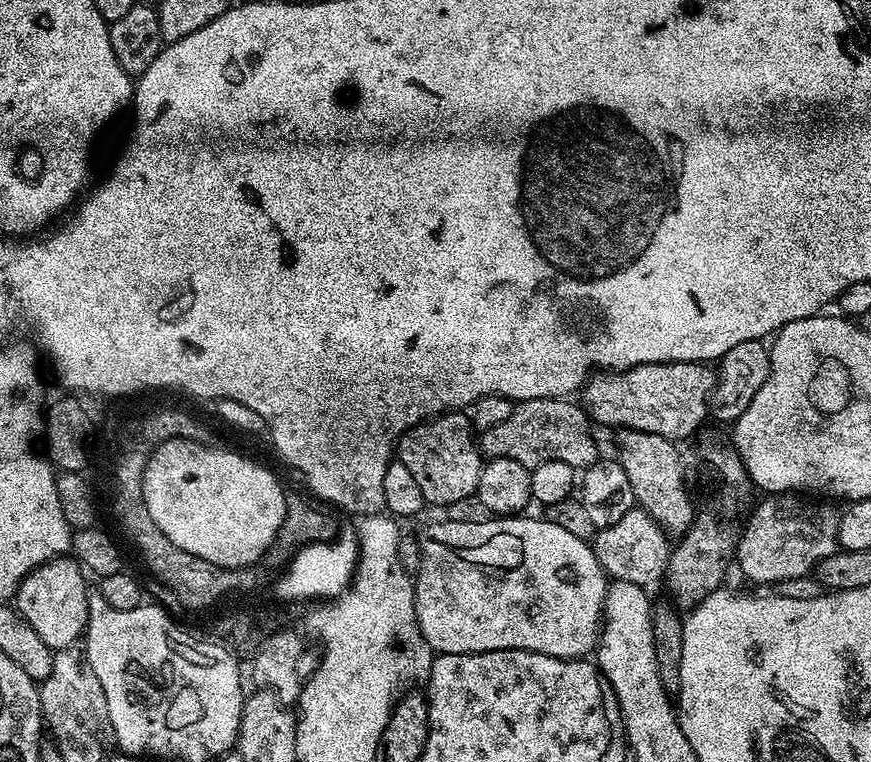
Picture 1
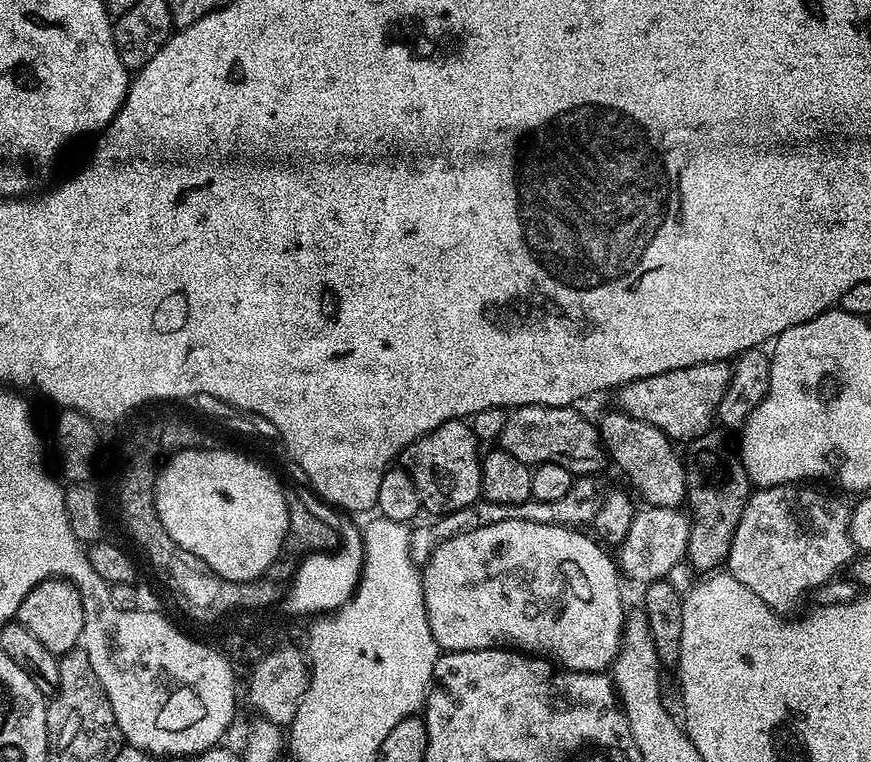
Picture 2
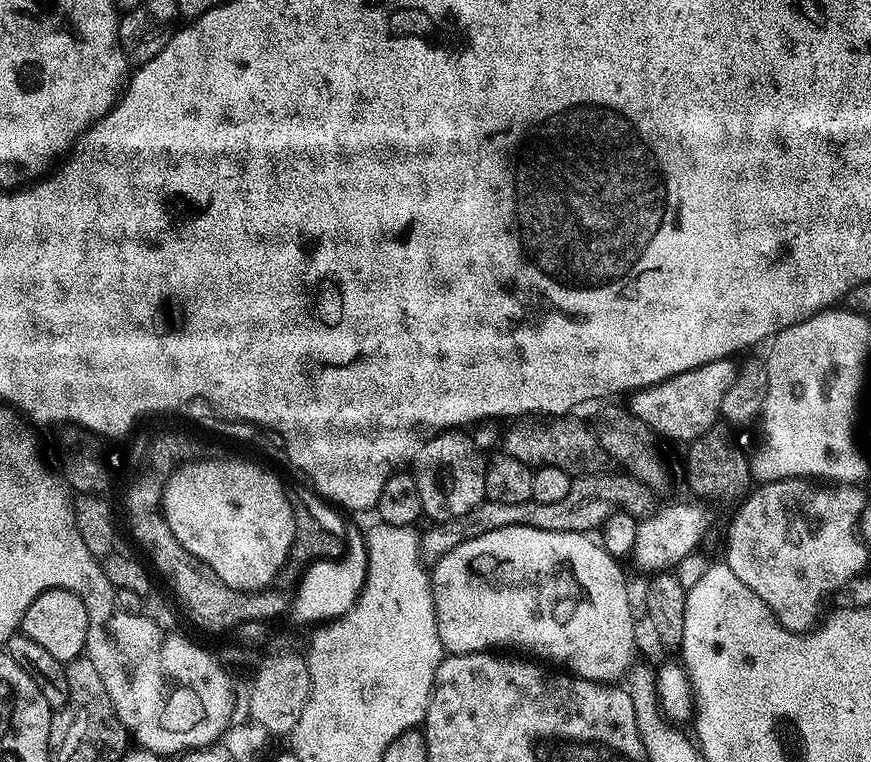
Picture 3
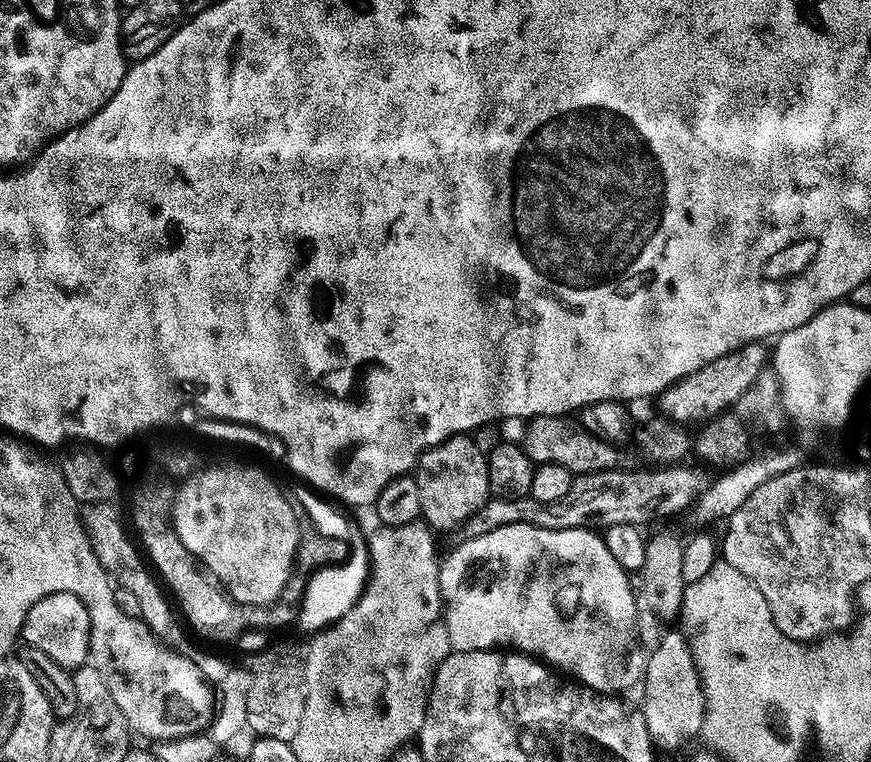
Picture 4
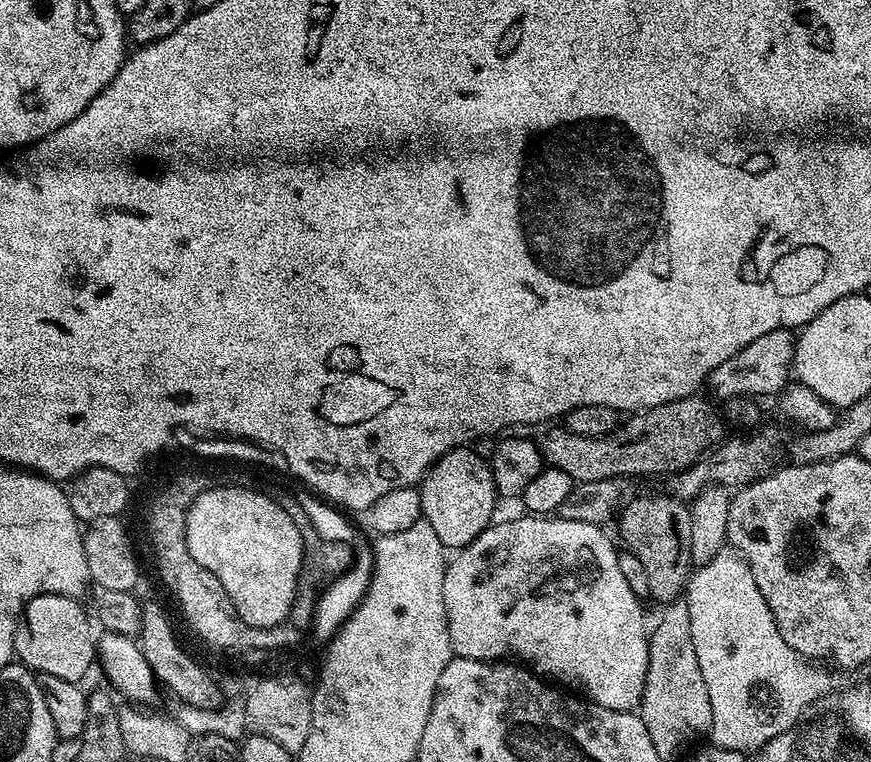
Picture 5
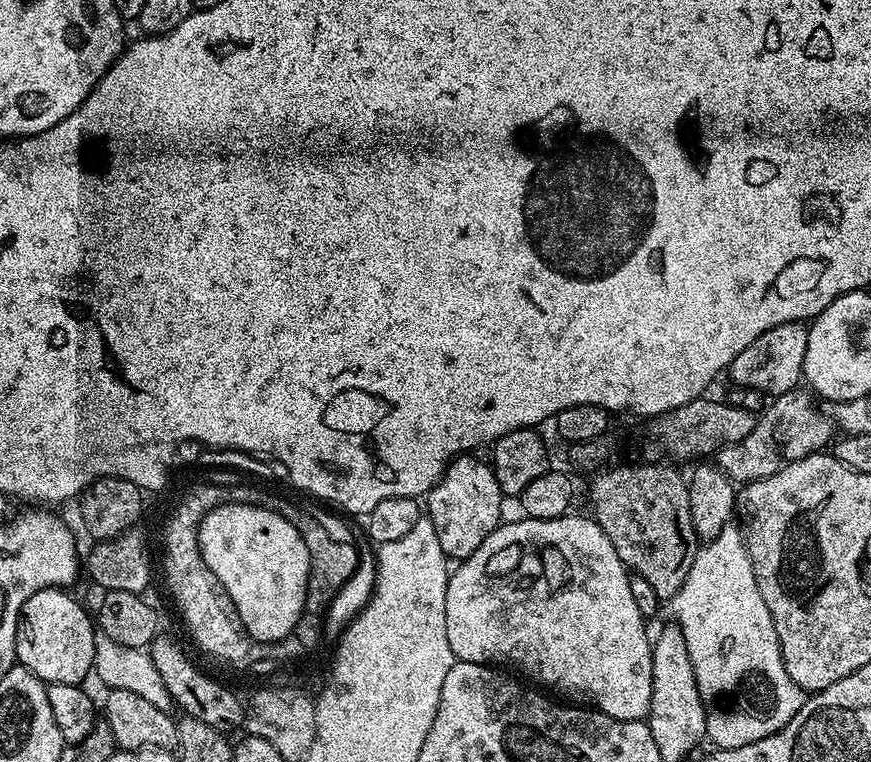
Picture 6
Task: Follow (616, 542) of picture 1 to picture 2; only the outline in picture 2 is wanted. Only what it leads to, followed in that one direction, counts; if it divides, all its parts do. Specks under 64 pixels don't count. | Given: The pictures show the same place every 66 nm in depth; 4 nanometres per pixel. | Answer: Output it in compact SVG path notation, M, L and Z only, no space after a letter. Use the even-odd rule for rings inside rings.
M651 506L639 509L635 513L630 531L616 550L617 567L621 575L625 579L642 582L641 584L665 579L672 566L683 561L687 555L691 525L689 515L681 509Z

